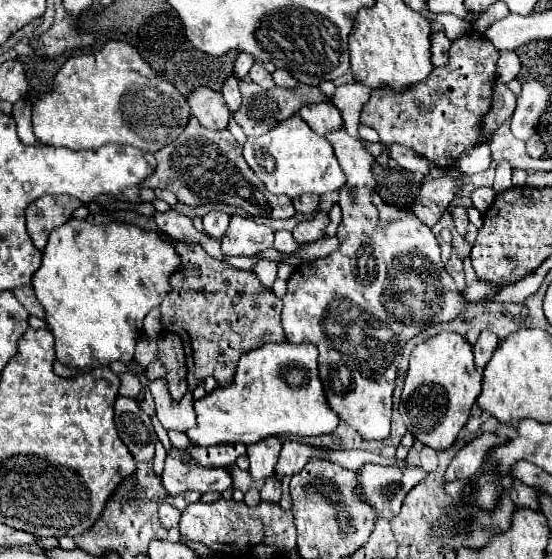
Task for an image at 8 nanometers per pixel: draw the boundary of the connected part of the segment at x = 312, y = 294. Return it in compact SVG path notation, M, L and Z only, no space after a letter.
M346 130L330 132L326 134L326 140L332 144L348 178L348 182L340 188L338 200L342 208L342 222L336 234L340 248L326 258L316 258L294 268L288 278L288 292L282 298L282 326L292 344L310 342L318 348L320 380L328 402L340 420L358 430L366 440L384 440L390 434L392 392L404 344L434 324L458 318L468 302L462 298L462 292L444 268L440 244L434 232L412 212L392 208L380 198L380 194L376 194L376 180L372 174L374 156L358 140L350 138Z

